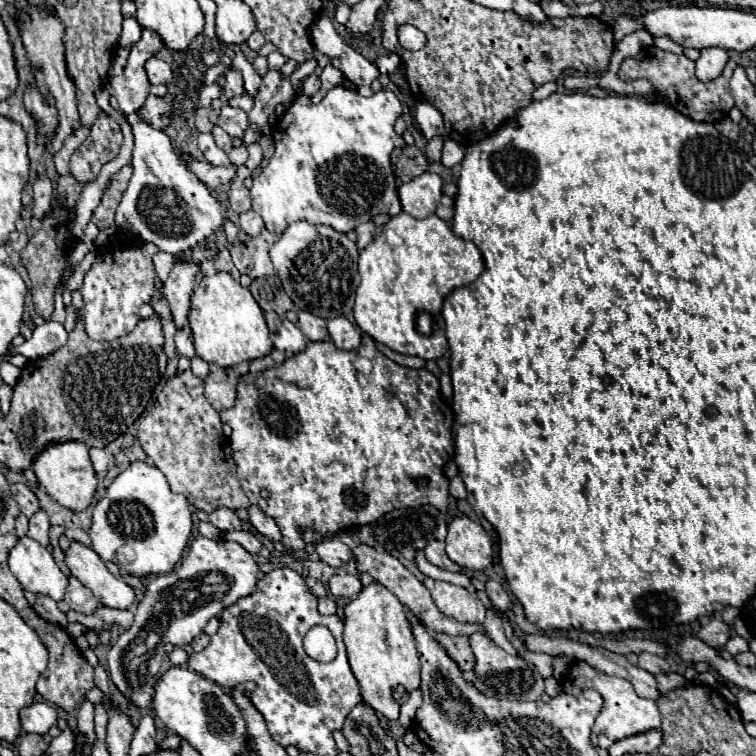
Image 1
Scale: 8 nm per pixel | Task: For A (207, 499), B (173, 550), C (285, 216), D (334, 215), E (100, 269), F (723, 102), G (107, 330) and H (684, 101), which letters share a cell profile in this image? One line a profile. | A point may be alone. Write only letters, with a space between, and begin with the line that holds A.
A
B
C D
E G
F H

